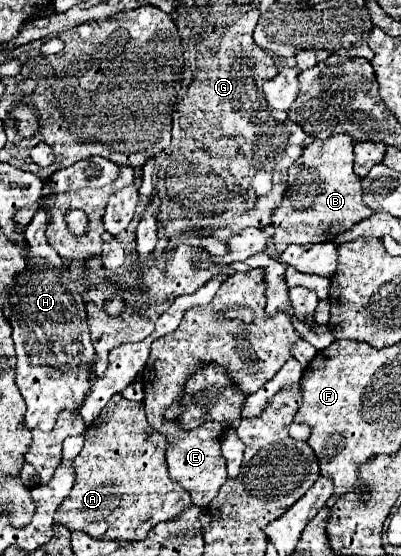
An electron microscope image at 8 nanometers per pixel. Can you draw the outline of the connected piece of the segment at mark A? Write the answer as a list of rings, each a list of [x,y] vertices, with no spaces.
[[[115,394],[109,404],[103,408],[101,416],[95,418],[95,424],[87,428],[85,432],[85,444],[83,450],[75,456],[73,468],[75,468],[75,484],[71,488],[71,494],[63,500],[59,510],[55,512],[55,524],[65,526],[67,530],[79,530],[93,538],[103,540],[143,540],[147,532],[157,522],[167,522],[175,518],[181,510],[191,506],[189,494],[175,484],[169,478],[165,458],[165,436],[159,432],[153,432],[149,422],[145,420],[143,404],[141,402],[129,402]]]

